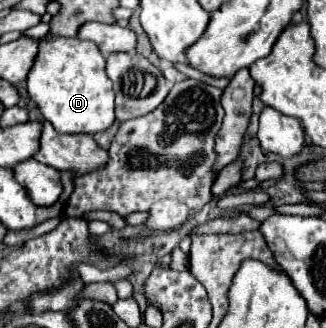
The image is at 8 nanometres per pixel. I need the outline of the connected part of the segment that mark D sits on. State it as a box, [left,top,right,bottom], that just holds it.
[28,33,114,133]

